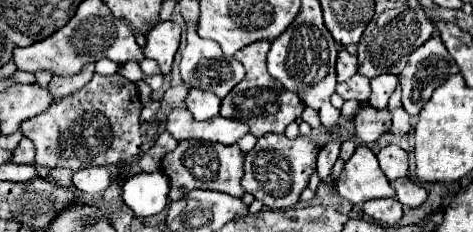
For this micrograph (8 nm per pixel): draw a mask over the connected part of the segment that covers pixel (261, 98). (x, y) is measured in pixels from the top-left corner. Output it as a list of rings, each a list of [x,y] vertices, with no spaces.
[[[261,41],[237,51],[235,59],[245,67],[247,73],[243,81],[237,83],[237,87],[233,87],[233,91],[221,101],[221,111],[219,111],[223,117],[245,123],[249,127],[249,133],[255,137],[263,137],[265,133],[283,133],[285,127],[293,123],[297,117],[301,117],[305,109],[305,103],[301,103],[301,99],[295,93],[287,91],[277,79],[269,75],[265,63],[265,53],[269,51],[269,47],[271,47],[269,41]]]

